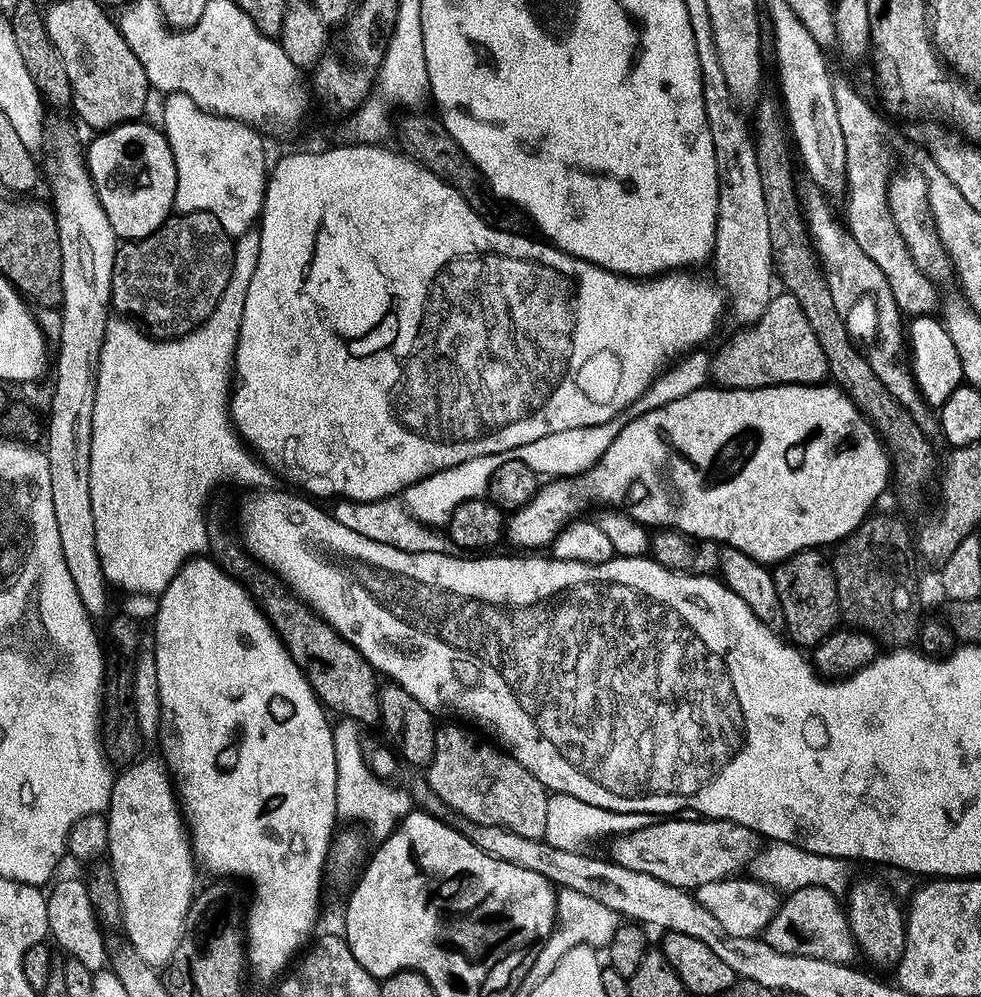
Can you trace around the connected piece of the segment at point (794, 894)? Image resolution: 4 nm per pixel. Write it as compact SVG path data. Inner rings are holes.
M822 886L796 888L781 899L774 918L770 918L767 928L762 933L762 939L782 954L852 964L857 959L858 947L848 925L845 905L836 900L839 900L837 893Z

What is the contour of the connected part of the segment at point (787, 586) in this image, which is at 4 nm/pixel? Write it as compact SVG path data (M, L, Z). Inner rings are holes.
M816 550L799 552L775 565L772 577L782 606L782 628L793 645L811 650L835 632L842 617L831 567ZM788 631L788 632L787 632Z

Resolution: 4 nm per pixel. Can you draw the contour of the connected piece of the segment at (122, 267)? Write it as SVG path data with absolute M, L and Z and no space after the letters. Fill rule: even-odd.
M208 212L173 214L162 226L158 226L158 230L154 230L154 234L141 240L125 240L117 247L112 275L112 304L120 307L124 311L121 313L135 318L141 325L149 324L144 326L149 329L157 328L152 330L161 337L185 336L187 332L194 331L199 324L205 324L210 314L214 314L230 282L235 257L236 245L233 237L214 214Z

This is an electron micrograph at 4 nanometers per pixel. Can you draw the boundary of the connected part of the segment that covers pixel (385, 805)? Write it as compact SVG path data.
M343 719L341 723L342 724L340 725L337 723L332 730L332 737L334 738L334 760L336 762L336 773L338 774L338 782L336 783L336 815L337 817L339 817L341 821L357 820L358 823L364 824L365 829L363 828L363 831L365 833L367 833L366 831L368 831L369 834L373 836L373 841L379 842L381 840L386 839L386 837L389 836L389 834L395 830L396 825L399 824L400 821L403 820L409 812L413 811L414 801L412 799L412 794L407 787L395 788L395 783L380 779L380 777L372 771L369 761L366 759L366 752L364 756L364 744L362 741L360 741L360 731L362 731L361 725L355 722L354 720L350 719Z

